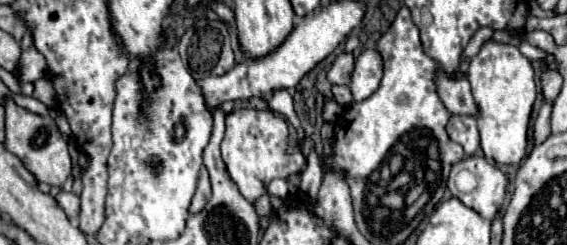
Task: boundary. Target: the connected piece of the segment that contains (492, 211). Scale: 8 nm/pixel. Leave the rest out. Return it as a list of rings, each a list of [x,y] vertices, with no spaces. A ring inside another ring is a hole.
[[[465,157],[451,167],[447,187],[453,193],[453,197],[457,197],[463,205],[467,205],[469,209],[475,209],[485,219],[493,219],[505,199],[507,177],[497,167],[489,165],[485,157]],[[459,171],[469,171],[475,175],[477,185],[471,191],[465,191],[465,193],[457,191],[455,179]]]

